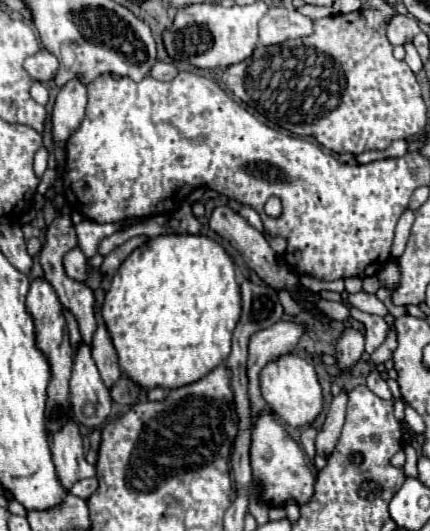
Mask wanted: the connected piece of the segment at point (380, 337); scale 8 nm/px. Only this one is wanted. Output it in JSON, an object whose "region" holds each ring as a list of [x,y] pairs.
{"region":[[[350,307],[350,315],[354,319],[358,319],[366,329],[366,351],[376,351],[380,347],[380,343],[384,341],[384,337],[388,335],[388,325],[384,323],[384,319],[378,315],[364,313],[356,307]]]}

